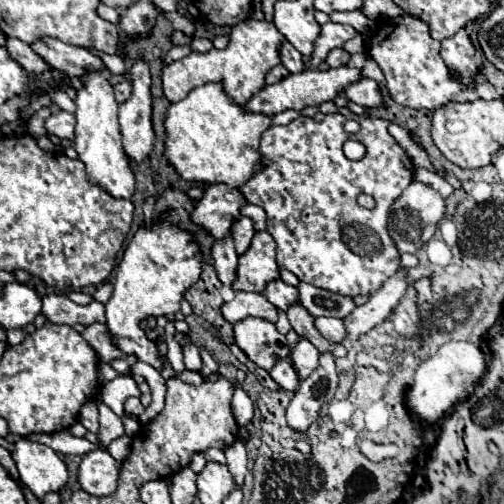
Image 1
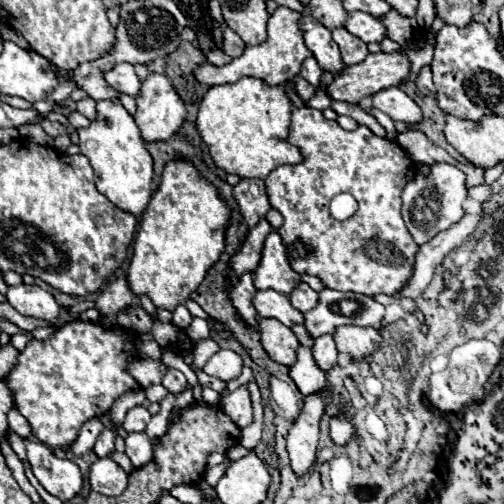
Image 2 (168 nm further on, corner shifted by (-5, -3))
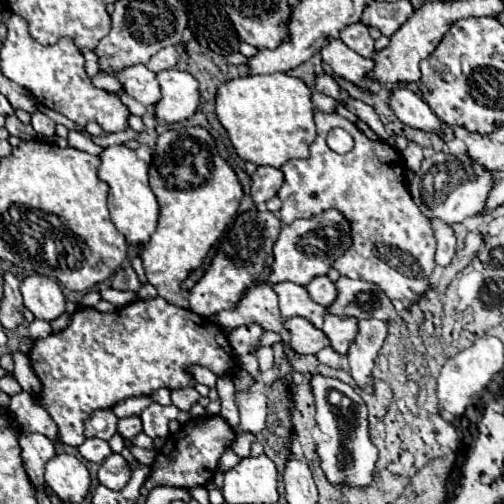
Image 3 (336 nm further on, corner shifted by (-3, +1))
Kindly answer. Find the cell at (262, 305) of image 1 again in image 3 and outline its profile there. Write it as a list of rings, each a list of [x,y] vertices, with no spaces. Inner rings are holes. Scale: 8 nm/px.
[[[280,282],[274,284],[274,290],[278,292],[278,302],[280,302],[280,312],[284,318],[292,318],[292,316],[302,316],[308,318],[314,326],[322,326],[324,316],[326,316],[326,306],[316,304],[306,286],[294,284],[294,282]]]

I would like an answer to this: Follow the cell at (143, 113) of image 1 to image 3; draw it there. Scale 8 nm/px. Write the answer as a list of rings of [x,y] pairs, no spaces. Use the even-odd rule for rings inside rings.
[[[162,70],[156,74],[162,100],[154,106],[156,120],[160,124],[176,124],[190,118],[200,104],[198,80],[186,70]]]

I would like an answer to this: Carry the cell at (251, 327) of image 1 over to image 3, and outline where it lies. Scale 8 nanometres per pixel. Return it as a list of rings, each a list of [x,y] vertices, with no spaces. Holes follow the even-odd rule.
[[[288,318],[286,328],[290,332],[290,346],[298,354],[316,354],[330,346],[328,336],[320,328],[312,326],[308,318]]]

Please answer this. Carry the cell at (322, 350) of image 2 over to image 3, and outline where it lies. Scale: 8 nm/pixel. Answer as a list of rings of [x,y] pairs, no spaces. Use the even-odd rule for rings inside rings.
[[[326,314],[322,330],[332,342],[332,348],[340,354],[346,354],[350,344],[354,342],[358,334],[358,318],[354,316],[336,316],[336,314]]]

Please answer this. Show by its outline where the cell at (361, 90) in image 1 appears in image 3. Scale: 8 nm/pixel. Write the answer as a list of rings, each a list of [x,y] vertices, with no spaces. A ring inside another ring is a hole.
[[[398,88],[390,98],[390,106],[392,106],[394,114],[398,116],[398,120],[404,122],[406,126],[444,136],[442,120],[436,114],[432,114],[430,106],[412,90]]]

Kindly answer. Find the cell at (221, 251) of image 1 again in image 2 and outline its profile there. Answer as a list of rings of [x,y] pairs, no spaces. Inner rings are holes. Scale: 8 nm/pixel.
[[[244,272],[244,274],[232,284],[230,298],[232,298],[232,304],[234,304],[234,308],[238,310],[240,318],[242,318],[246,324],[256,326],[256,310],[252,308],[252,292],[256,292],[256,288],[252,286],[252,274],[250,274],[250,272]]]

